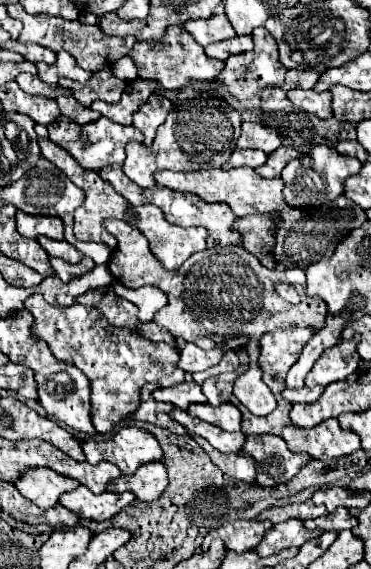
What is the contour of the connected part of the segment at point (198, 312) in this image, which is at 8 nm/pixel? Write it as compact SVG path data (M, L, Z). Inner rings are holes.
M108 220L104 228L118 238L108 270L110 274L128 288L140 288L154 284L168 294L168 304L154 316L154 322L168 328L176 340L192 342L204 350L220 346L234 336L250 334L250 342L244 348L250 354L250 370L240 376L234 384L234 396L254 414L268 416L276 408L276 398L272 390L262 380L262 370L258 366L260 356L260 336L276 328L290 326L310 326L320 330L326 322L326 304L320 298L302 296L298 306L286 302L274 292L274 284L284 280L280 270L268 270L260 264L256 256L246 252L242 246L216 246L192 254L178 270L166 270L154 258L148 240L134 226Z

